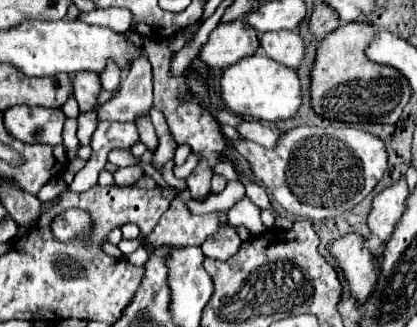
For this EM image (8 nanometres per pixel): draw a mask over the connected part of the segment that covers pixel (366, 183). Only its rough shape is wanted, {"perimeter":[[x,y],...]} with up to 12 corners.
{"perimeter":[[299,126],[229,140],[293,216],[335,218],[383,178],[383,142]]}

